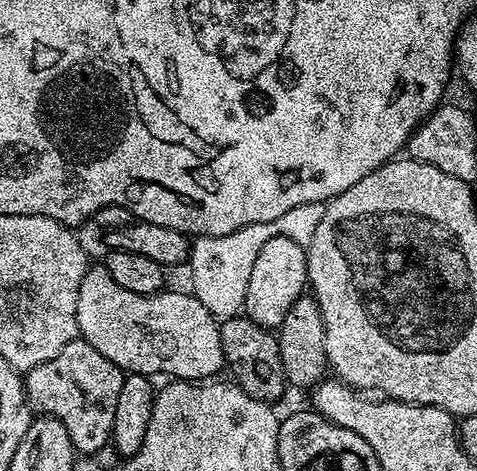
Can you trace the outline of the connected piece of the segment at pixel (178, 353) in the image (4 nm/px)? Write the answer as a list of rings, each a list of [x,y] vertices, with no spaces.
[[[90,264],[83,275],[83,281],[79,283],[77,332],[80,340],[91,343],[91,347],[95,347],[99,355],[111,359],[111,363],[115,363],[115,367],[119,367],[126,374],[166,373],[166,378],[194,383],[216,378],[220,374],[217,372],[226,368],[218,318],[213,317],[211,311],[200,307],[181,309],[177,301],[157,300],[161,299],[150,299],[135,291],[123,291],[123,287],[119,287],[119,283],[111,279],[104,264]]]

